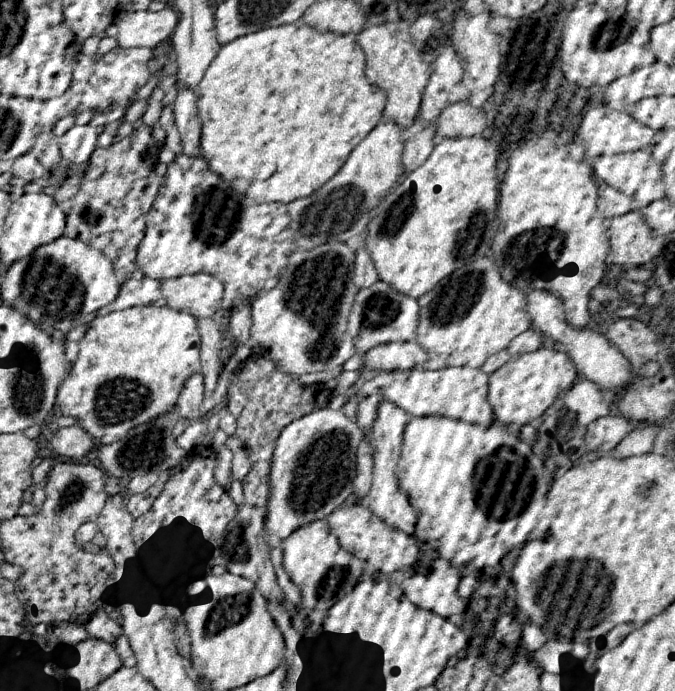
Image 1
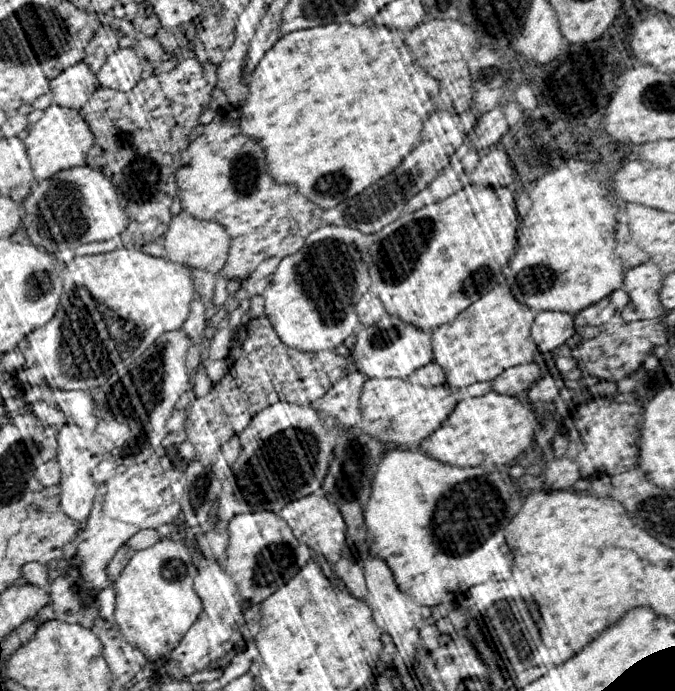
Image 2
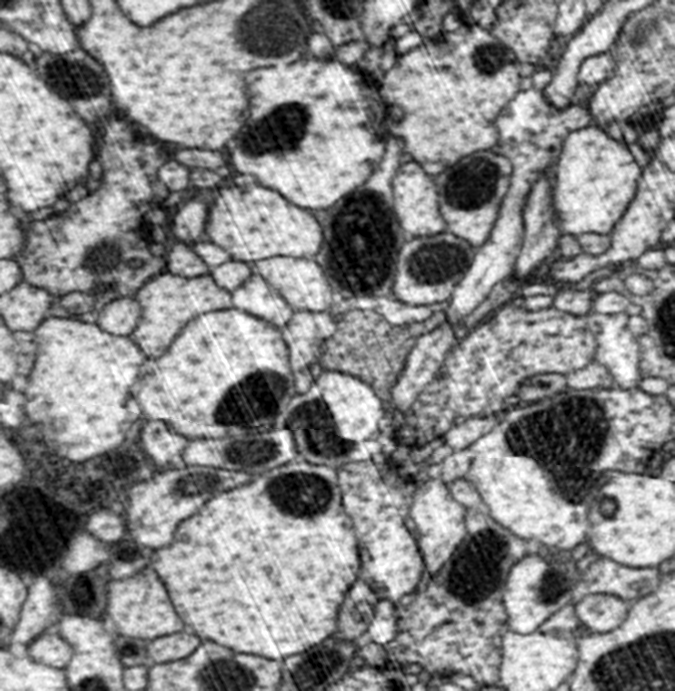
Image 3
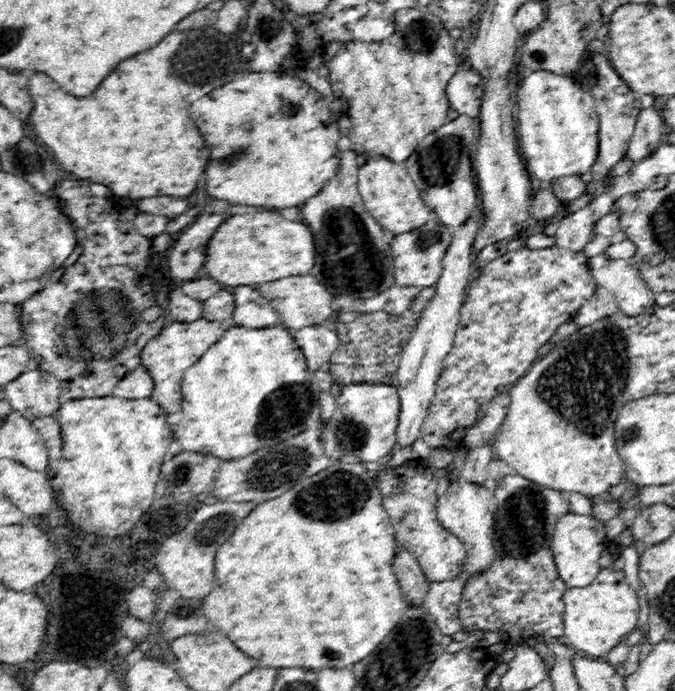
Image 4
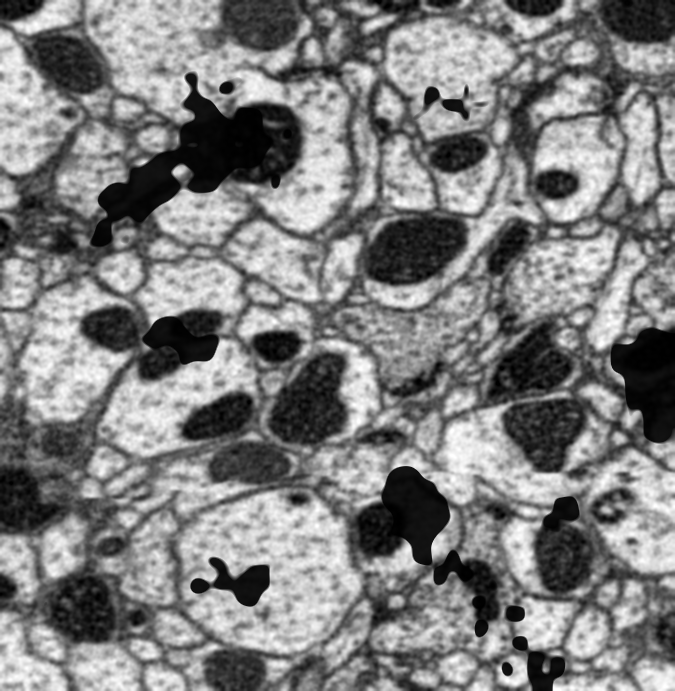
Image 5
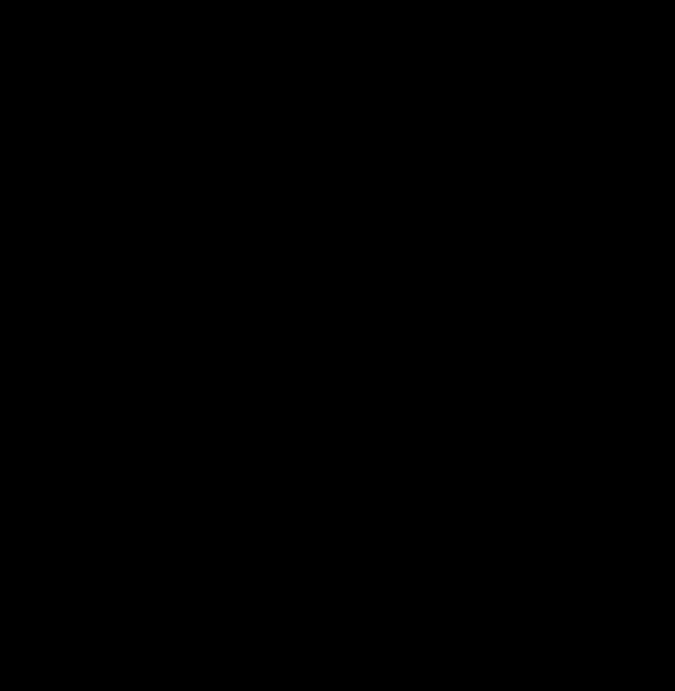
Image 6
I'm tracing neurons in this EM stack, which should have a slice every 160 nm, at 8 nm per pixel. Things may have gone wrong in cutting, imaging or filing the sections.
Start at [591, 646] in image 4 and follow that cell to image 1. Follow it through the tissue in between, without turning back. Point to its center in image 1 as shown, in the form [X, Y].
[34, 220]

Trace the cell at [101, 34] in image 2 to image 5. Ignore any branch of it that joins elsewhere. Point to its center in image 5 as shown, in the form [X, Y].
[481, 689]

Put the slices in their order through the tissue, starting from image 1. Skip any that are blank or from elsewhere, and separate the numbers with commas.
1, 5, 2, 3, 4

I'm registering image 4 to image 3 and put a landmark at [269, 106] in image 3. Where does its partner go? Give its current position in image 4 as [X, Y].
[218, 131]

